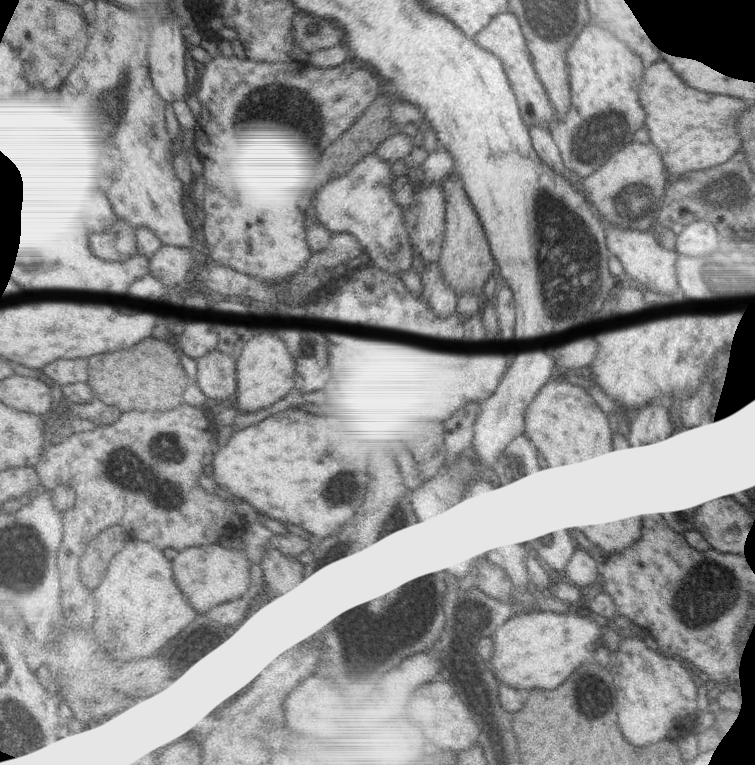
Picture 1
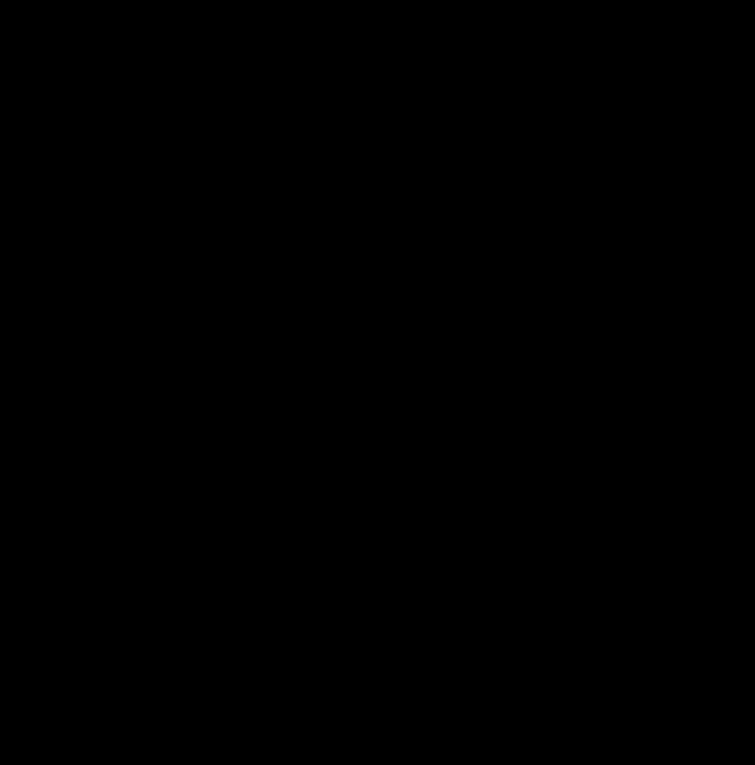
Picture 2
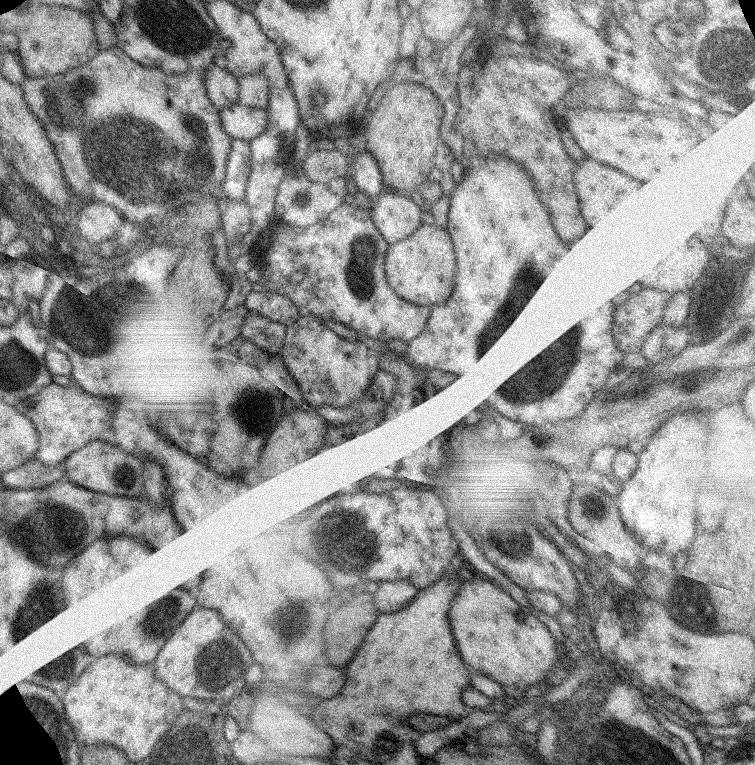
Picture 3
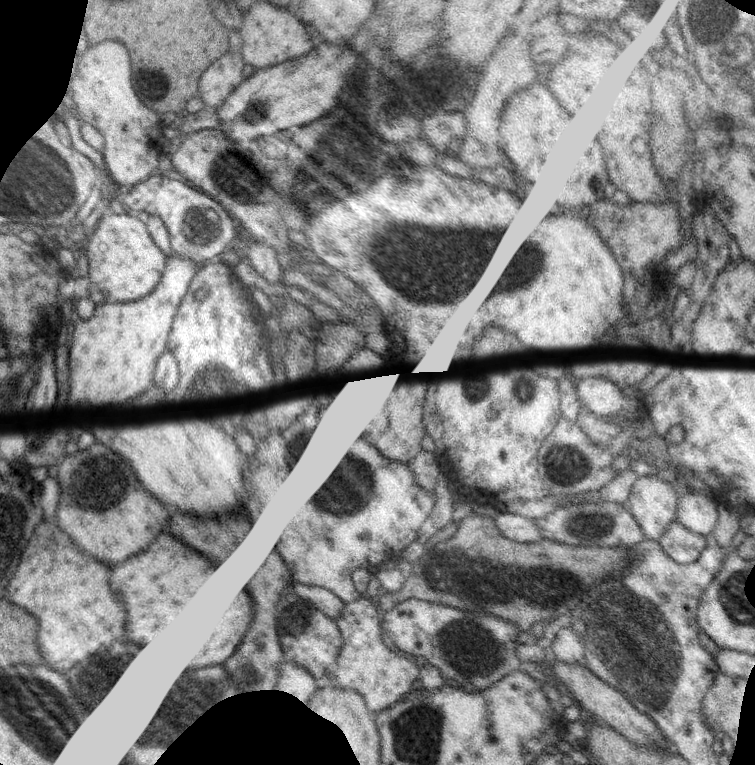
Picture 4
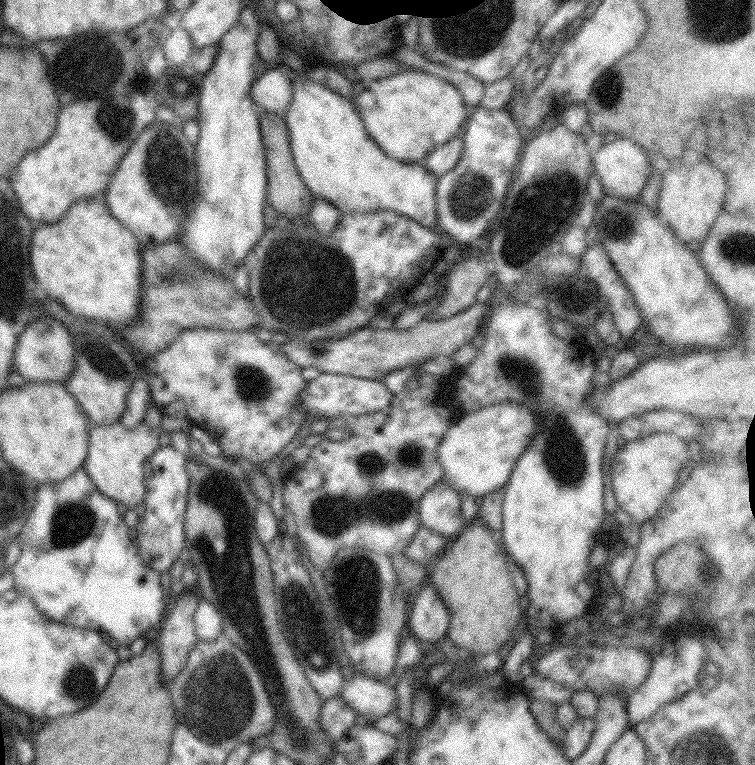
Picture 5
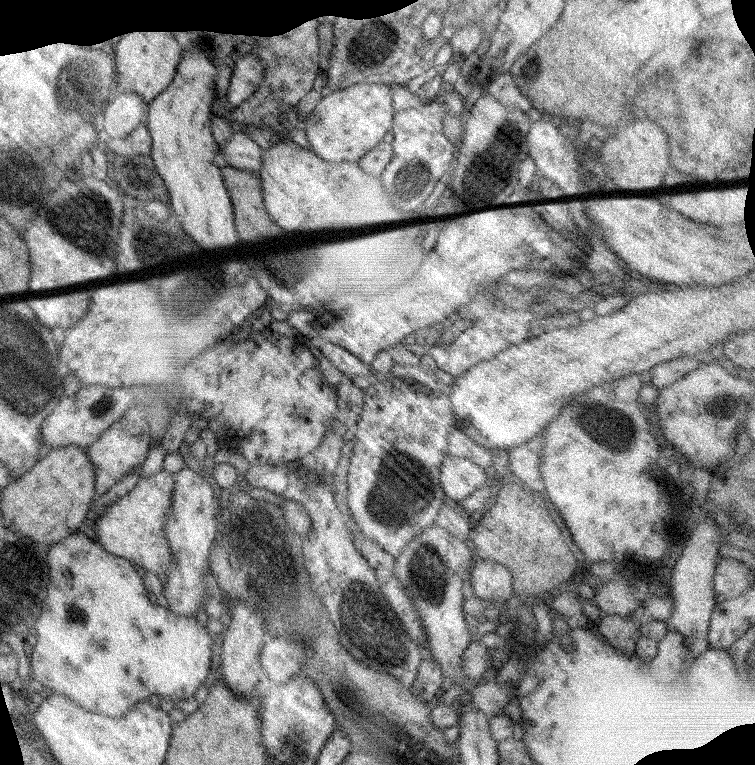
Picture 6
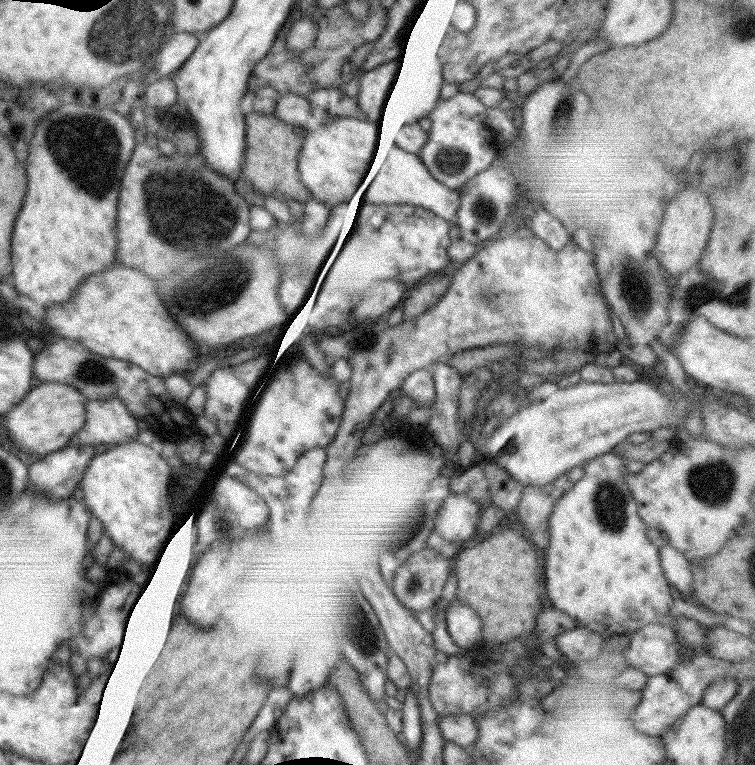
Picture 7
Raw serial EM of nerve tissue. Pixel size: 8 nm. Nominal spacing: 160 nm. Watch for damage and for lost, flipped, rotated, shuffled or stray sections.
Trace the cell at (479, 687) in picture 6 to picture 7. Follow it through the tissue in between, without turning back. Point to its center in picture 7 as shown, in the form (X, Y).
(462, 730)

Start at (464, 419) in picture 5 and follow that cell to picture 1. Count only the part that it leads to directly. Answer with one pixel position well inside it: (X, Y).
(265, 371)

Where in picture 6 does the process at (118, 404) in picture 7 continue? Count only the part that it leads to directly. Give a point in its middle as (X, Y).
(123, 446)

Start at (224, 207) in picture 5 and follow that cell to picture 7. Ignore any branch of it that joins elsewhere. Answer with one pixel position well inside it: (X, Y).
(210, 84)

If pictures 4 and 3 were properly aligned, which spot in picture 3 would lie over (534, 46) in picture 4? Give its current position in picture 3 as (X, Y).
(743, 239)

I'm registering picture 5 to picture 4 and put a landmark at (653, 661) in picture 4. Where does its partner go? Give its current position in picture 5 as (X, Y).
(209, 713)

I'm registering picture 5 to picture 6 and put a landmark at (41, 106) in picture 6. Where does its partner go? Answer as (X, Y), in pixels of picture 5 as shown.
(122, 15)

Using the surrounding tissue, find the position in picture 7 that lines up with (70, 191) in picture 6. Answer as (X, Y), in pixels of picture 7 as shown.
(80, 118)

